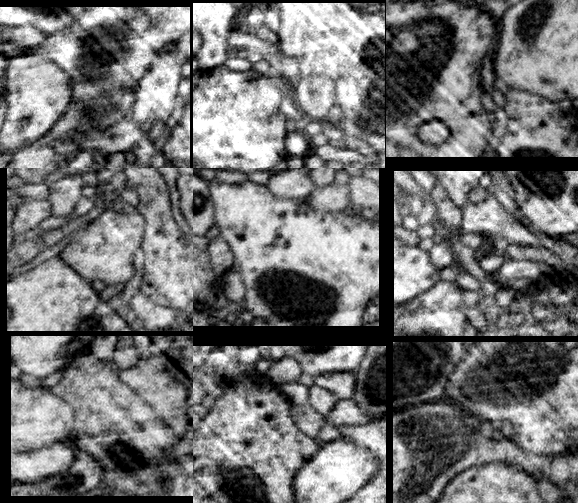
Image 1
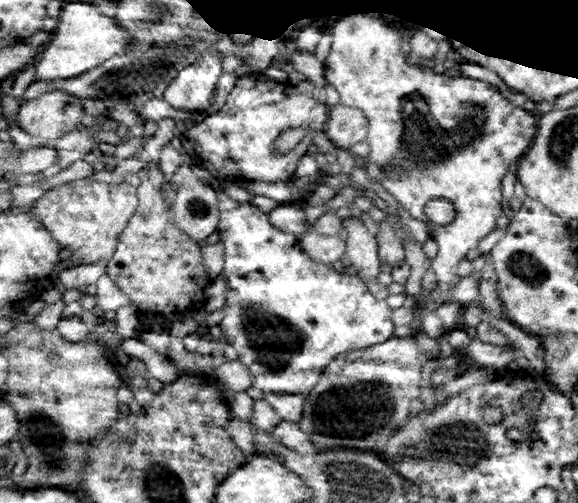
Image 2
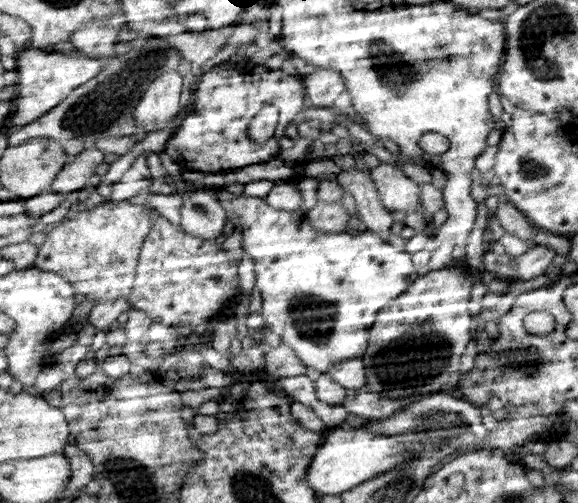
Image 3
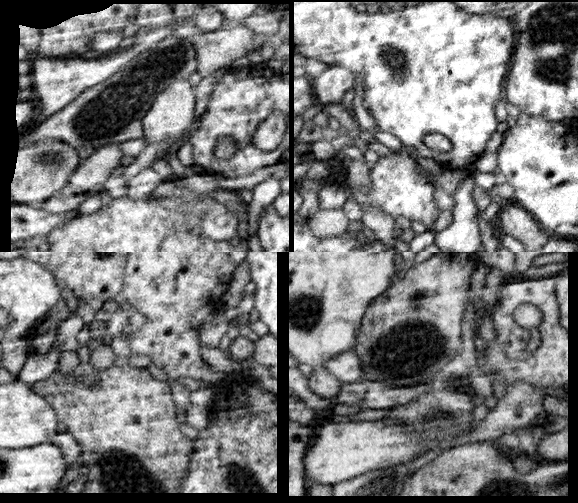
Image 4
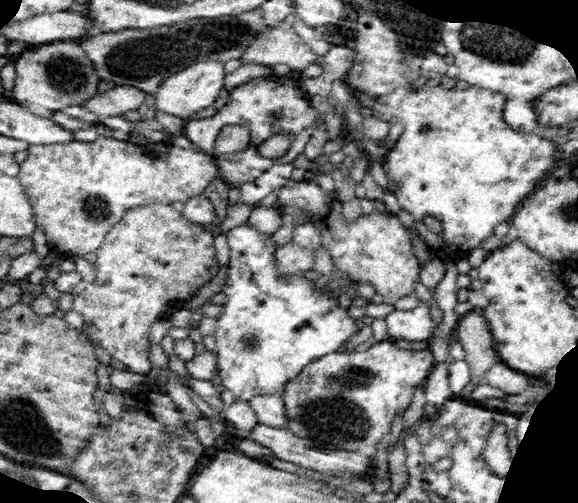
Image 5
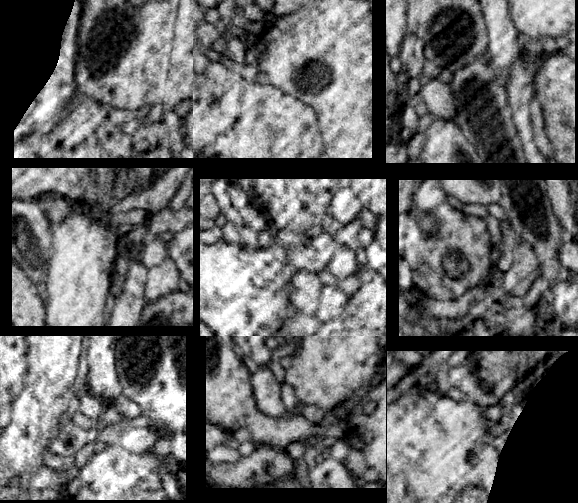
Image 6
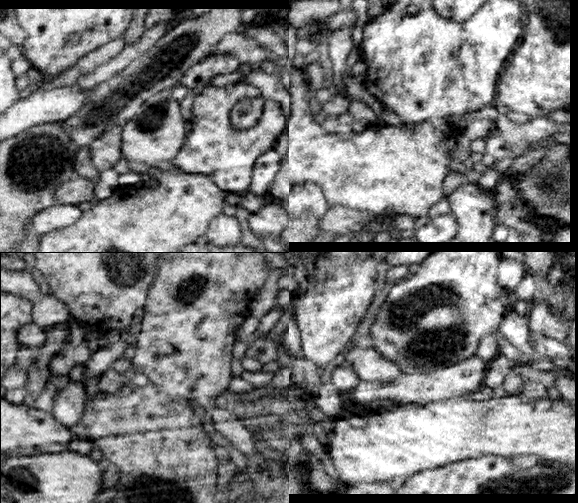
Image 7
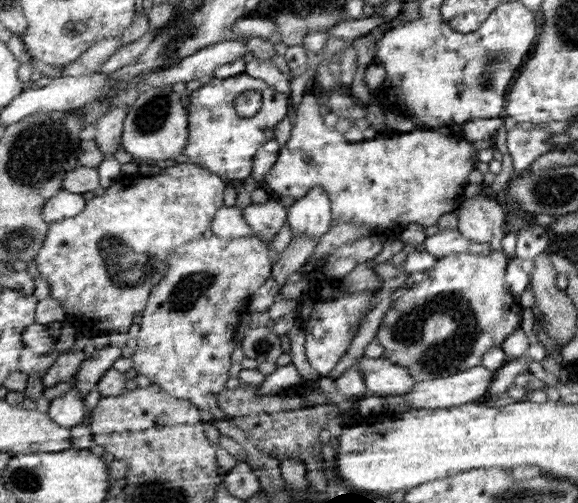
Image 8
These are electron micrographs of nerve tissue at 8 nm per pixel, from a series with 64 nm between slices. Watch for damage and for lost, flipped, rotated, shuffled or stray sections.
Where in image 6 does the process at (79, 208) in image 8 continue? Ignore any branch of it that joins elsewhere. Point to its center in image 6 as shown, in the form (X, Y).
(392, 8)

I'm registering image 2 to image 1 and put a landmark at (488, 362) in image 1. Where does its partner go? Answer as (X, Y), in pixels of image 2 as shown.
(424, 429)

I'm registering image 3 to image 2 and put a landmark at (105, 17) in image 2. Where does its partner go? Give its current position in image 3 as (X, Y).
(56, 56)

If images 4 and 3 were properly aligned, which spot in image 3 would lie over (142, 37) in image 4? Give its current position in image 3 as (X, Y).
(131, 33)

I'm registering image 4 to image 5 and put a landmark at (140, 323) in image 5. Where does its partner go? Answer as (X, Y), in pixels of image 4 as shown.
(194, 338)

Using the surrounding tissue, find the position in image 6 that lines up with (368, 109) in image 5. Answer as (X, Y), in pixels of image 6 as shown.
(462, 357)

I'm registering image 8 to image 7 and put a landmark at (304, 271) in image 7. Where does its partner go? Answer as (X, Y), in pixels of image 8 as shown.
(307, 280)

